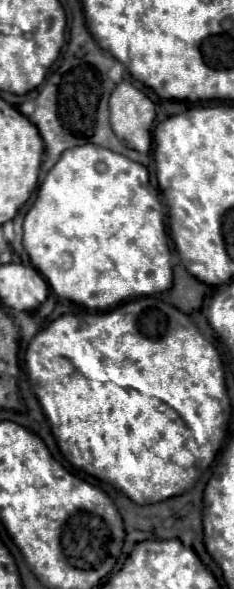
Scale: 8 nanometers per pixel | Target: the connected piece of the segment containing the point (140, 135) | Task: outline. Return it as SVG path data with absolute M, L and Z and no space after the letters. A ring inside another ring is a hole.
M121 81L111 93L111 129L131 149L147 153L155 121L153 101L129 81Z

